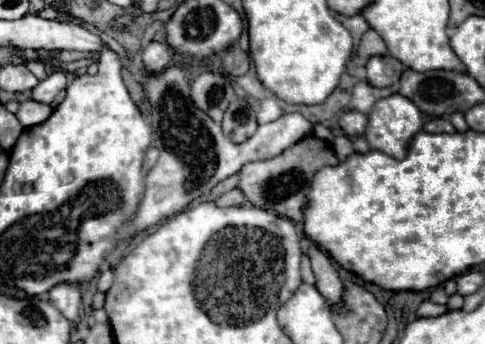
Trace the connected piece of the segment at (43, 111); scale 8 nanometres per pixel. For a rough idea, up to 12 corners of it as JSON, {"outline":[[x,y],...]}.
{"outline":[[29,99],[17,119],[23,127],[39,125],[53,113],[51,105]]}

